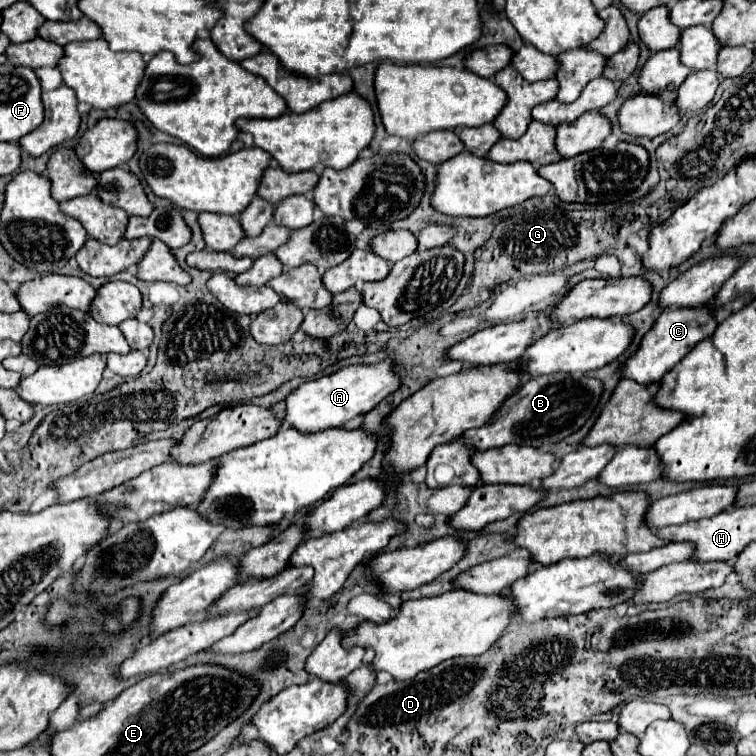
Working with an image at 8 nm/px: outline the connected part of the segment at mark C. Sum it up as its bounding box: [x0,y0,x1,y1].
[624,306,718,384]

